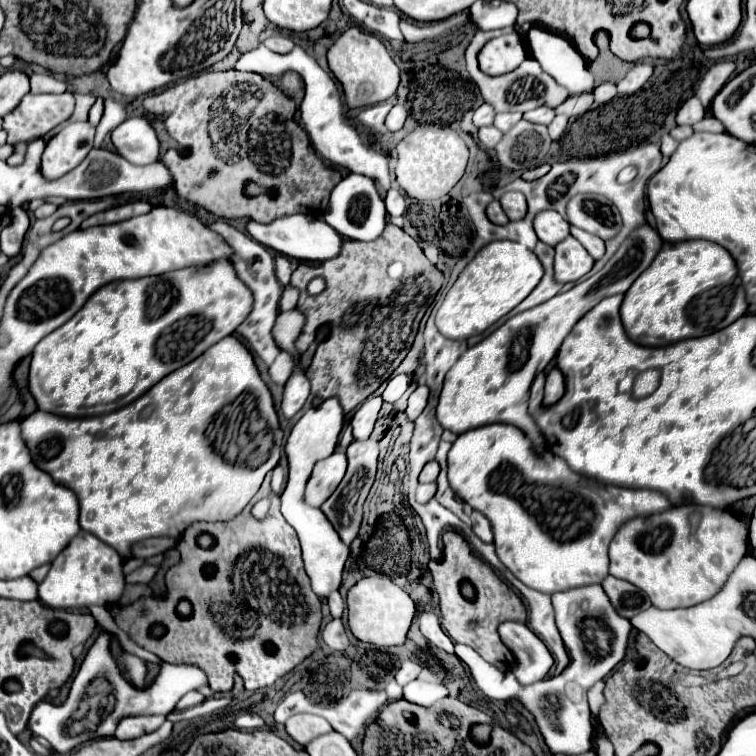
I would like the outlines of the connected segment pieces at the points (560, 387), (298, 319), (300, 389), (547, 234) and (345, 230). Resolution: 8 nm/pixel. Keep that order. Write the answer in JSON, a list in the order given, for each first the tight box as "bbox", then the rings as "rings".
[{"bbox":[544,367,564,405],"rings":[[[554,367],[548,377],[546,377],[546,387],[544,387],[544,405],[554,405],[564,395],[564,377],[562,373]]]},{"bbox":[274,309,304,359],"rings":[[[296,309],[280,313],[278,325],[274,327],[274,339],[278,341],[278,347],[282,351],[292,353],[296,359],[298,359],[298,353],[294,349],[294,341],[300,335],[302,327],[304,327],[304,315],[300,311],[296,311]]]},{"bbox":[282,367,310,419],"rings":[[[298,367],[294,369],[292,377],[288,379],[286,387],[284,387],[284,399],[282,399],[282,413],[286,419],[292,419],[294,415],[298,415],[310,395],[310,383],[304,381],[306,375],[304,371],[300,371]]]},{"bbox":[534,211,570,247],"rings":[[[542,211],[534,219],[534,229],[536,229],[538,239],[552,247],[556,247],[560,241],[564,241],[570,235],[568,221],[556,211]]]},{"bbox":[324,173,386,241],"rings":[[[350,173],[344,177],[332,191],[328,209],[324,213],[324,219],[328,225],[332,225],[342,237],[356,239],[356,241],[374,241],[382,235],[386,227],[386,207],[382,197],[376,191],[376,185],[366,175]]]}]

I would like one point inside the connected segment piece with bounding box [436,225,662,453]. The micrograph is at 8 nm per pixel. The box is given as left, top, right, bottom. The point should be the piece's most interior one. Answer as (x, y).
(489, 384)

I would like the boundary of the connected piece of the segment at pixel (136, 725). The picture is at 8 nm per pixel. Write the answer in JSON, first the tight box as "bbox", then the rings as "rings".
{"bbox":[116,715,166,739],"rings":[[[162,715],[124,717],[124,719],[118,723],[116,737],[118,737],[118,739],[136,739],[136,737],[140,737],[140,735],[146,735],[146,733],[156,731],[164,721],[166,721],[166,717],[162,717]]]}

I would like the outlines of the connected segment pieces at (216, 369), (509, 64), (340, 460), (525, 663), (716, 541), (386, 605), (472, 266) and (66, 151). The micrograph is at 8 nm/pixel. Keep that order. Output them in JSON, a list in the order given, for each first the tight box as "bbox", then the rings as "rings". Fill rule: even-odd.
[{"bbox":[20,335,282,559],"rings":[[[234,335],[212,345],[190,365],[166,375],[158,385],[124,409],[88,419],[66,419],[46,411],[34,411],[20,421],[20,429],[36,467],[50,473],[56,483],[78,495],[80,527],[114,547],[122,559],[130,557],[130,549],[136,541],[160,535],[180,537],[184,529],[196,521],[234,519],[256,495],[266,473],[278,465],[282,451],[282,431],[276,409],[272,407],[272,395],[260,379],[250,351]],[[238,393],[254,393],[266,421],[214,421],[214,415],[234,401]],[[212,423],[220,423],[214,425],[214,437],[210,435]],[[268,429],[274,431],[274,441]]]},{"bbox":[478,31,528,75],"rings":[[[512,31],[488,41],[478,55],[478,63],[480,69],[488,75],[504,75],[514,71],[526,57],[528,51],[522,37]]]},{"bbox":[306,451,346,507],"rings":[[[342,451],[332,453],[328,459],[320,461],[306,487],[306,503],[312,507],[320,507],[338,487],[346,473],[346,455]]]},{"bbox":[498,621,554,685],"rings":[[[506,621],[498,627],[498,633],[504,645],[512,651],[516,659],[516,665],[512,671],[518,681],[522,681],[524,685],[530,685],[546,677],[554,659],[548,647],[542,643],[542,639],[534,635],[526,627],[526,623]]]},{"bbox":[610,505,748,609],"rings":[[[680,505],[650,517],[634,517],[620,525],[610,543],[610,575],[642,589],[658,609],[692,607],[712,599],[728,581],[742,557],[748,555],[748,521],[726,509]]]},{"bbox":[348,575,416,647],"rings":[[[386,575],[360,579],[348,591],[348,625],[350,625],[350,631],[360,641],[372,643],[376,647],[402,645],[406,641],[406,635],[408,635],[408,629],[412,625],[414,615],[416,615],[416,603],[412,601],[412,597],[402,587],[398,587],[394,581],[390,581]]]},{"bbox":[436,239,544,339],"rings":[[[498,239],[488,243],[486,247],[482,247],[476,253],[476,257],[464,267],[464,271],[460,273],[456,283],[450,287],[450,291],[436,315],[438,331],[450,339],[466,339],[470,335],[478,335],[478,333],[486,331],[498,319],[502,319],[506,313],[510,313],[518,303],[522,303],[532,293],[532,289],[540,283],[542,275],[544,275],[542,263],[538,261],[538,257],[534,255],[534,249],[530,245],[510,241],[510,239]]]},{"bbox":[42,123,94,179],"rings":[[[70,123],[54,135],[42,155],[42,175],[46,179],[60,179],[76,169],[90,153],[94,141],[94,127],[86,123]]]}]

